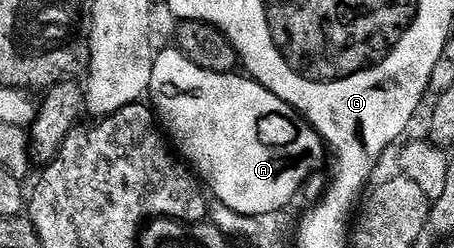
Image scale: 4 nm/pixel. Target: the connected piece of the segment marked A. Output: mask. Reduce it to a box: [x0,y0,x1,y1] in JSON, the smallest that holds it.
[148,46,327,216]

